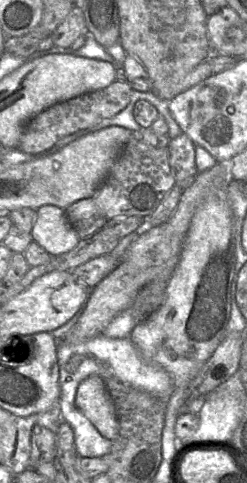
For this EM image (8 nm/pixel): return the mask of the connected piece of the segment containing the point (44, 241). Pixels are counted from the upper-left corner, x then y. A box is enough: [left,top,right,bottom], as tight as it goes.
[31,205,80,256]

